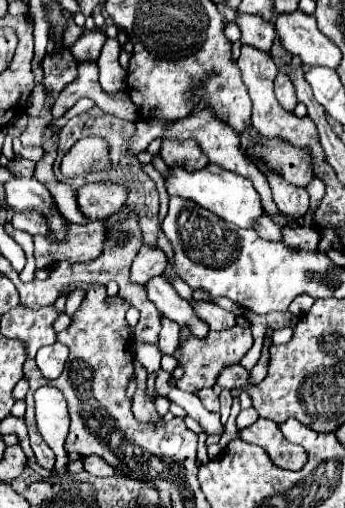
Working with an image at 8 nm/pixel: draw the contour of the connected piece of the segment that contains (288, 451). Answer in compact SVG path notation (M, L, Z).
M258 418L252 426L244 428L240 438L264 448L270 460L284 470L300 470L308 460L308 452L302 446L288 442L282 436L278 424L266 418Z

